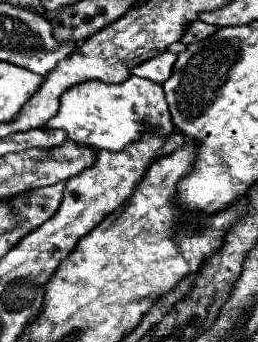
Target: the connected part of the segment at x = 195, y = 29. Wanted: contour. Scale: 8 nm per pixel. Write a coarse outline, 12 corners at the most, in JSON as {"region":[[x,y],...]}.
{"region":[[202,20],[186,26],[180,42],[190,44],[210,36],[216,26]]}

